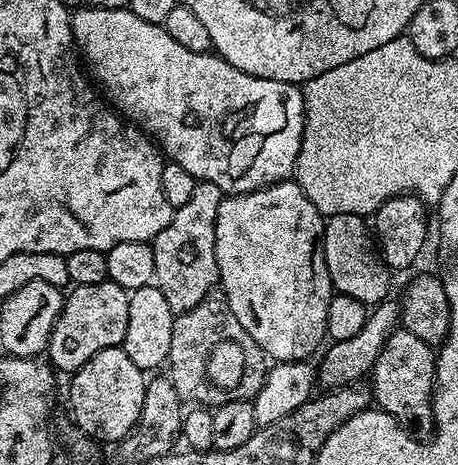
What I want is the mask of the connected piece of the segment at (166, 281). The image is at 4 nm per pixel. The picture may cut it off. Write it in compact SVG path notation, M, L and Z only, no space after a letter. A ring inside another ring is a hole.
M197 182L194 193L186 205L175 208L170 225L151 240L154 249L154 283L159 287L173 316L186 313L206 296L213 294L220 282L220 266L216 260L216 218L218 205L226 193L213 183Z

